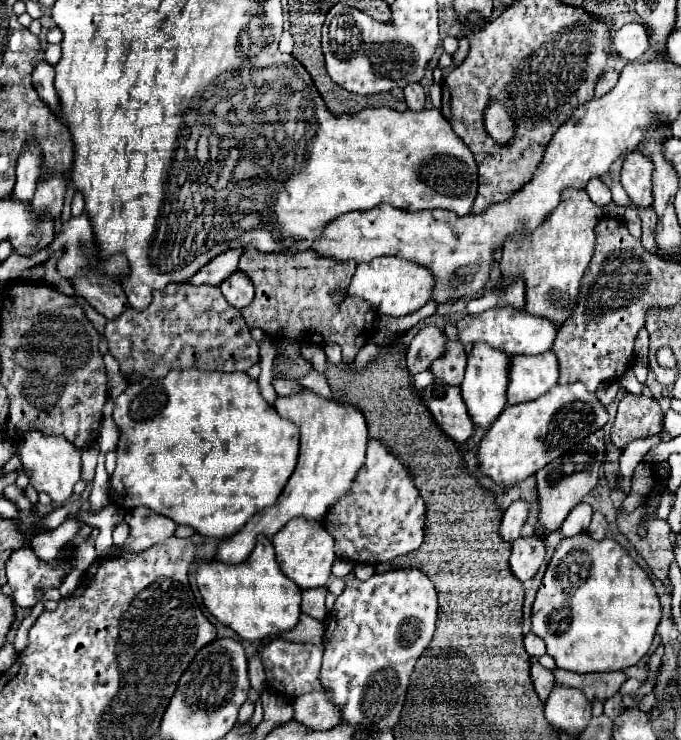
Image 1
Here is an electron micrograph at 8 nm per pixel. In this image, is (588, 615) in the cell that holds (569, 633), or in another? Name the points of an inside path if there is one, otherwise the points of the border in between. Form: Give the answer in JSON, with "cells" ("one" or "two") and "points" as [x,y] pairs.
{"cells":"one","points":[[580,626]]}

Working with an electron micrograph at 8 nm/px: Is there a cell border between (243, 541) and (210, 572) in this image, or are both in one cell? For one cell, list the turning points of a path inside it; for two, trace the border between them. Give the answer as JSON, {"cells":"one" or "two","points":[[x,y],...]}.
{"cells":"two","points":[[214,559],[216,562],[226,563],[227,565],[240,565],[251,556],[260,536],[270,538]]}

